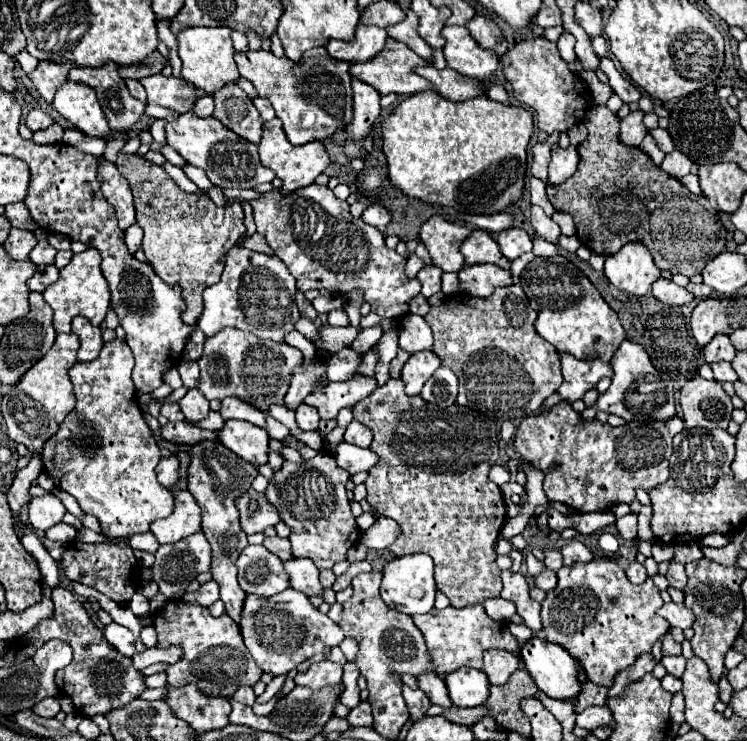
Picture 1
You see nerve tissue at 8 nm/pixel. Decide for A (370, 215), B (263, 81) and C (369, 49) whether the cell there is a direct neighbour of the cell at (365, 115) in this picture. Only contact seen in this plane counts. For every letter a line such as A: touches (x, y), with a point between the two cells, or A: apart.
A: apart
B: touches (351, 105)
C: apart

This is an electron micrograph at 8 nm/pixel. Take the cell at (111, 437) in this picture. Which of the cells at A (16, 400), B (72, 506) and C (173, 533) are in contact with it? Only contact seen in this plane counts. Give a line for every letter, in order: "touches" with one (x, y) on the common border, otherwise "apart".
A: touches (69, 411)
B: touches (72, 497)
C: touches (166, 516)

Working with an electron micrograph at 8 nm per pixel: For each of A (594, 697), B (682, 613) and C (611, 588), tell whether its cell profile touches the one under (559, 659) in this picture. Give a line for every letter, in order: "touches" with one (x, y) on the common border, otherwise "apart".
A: touches (580, 690)
B: apart
C: touches (567, 650)

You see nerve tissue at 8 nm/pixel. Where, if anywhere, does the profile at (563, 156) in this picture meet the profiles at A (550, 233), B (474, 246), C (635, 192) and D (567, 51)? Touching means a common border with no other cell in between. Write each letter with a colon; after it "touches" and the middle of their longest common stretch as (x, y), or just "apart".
A: apart
B: apart
C: touches (572, 174)
D: apart

